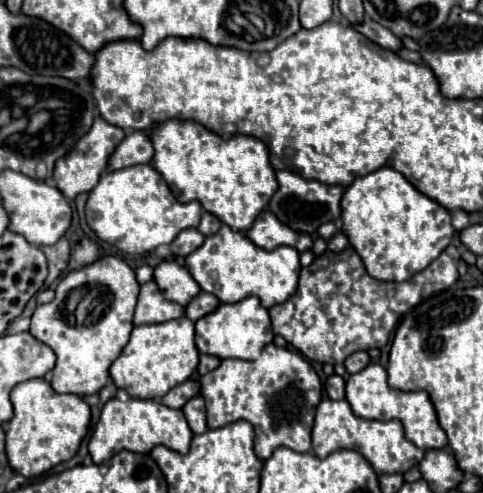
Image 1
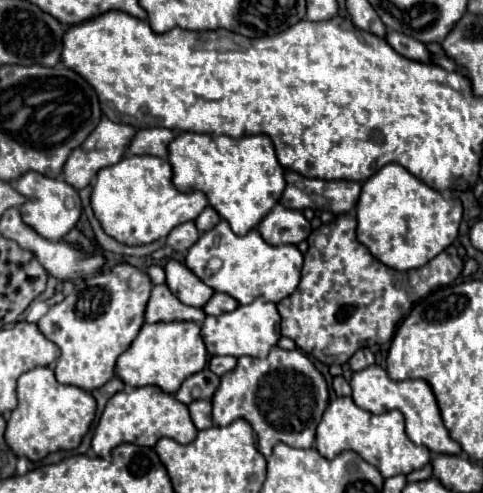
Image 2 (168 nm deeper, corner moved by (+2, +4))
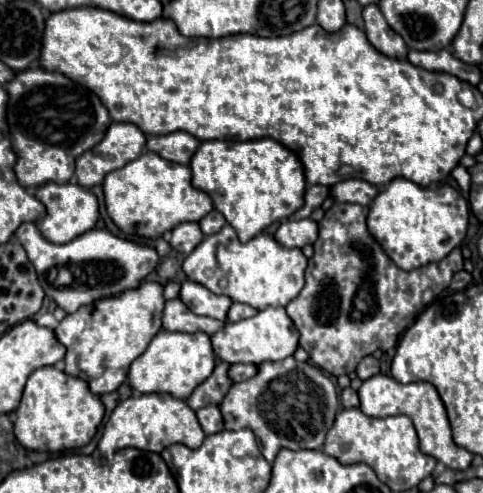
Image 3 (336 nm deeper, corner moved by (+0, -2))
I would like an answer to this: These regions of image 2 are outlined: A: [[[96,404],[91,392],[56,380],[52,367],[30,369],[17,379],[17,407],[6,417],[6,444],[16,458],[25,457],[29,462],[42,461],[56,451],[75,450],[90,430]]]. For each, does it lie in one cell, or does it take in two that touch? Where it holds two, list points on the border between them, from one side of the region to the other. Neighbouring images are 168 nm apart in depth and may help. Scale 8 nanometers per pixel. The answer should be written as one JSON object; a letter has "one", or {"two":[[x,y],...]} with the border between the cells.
{"A":"one"}

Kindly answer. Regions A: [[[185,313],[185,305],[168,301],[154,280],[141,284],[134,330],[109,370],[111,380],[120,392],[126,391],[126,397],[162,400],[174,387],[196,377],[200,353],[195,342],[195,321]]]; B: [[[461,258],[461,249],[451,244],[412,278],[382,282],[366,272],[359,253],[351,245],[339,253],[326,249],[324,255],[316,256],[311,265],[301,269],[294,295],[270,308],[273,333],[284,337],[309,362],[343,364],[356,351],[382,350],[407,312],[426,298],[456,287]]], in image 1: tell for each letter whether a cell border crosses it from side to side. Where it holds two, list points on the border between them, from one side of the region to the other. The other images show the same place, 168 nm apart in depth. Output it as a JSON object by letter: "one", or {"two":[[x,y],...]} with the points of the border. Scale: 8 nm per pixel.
{"A":{"two":[[184,316],[163,322],[135,326]]},"B":"one"}

